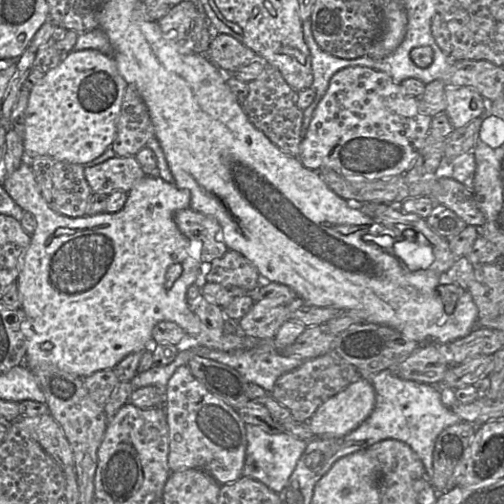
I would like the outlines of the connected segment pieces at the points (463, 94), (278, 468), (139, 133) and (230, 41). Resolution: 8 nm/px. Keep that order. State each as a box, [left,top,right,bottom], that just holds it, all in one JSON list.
[[446,86,488,129],[242,424,308,493],[111,84,155,157],[208,34,258,75]]

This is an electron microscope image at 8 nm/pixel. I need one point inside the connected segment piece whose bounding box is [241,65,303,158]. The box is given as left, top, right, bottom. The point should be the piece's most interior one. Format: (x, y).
(270, 105)

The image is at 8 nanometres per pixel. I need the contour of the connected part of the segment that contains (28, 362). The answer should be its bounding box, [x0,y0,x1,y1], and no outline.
[2,160,257,379]

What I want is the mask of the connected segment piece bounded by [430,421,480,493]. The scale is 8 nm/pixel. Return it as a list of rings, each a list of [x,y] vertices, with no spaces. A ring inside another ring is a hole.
[[[467,421],[446,427],[436,439],[433,452],[433,475],[431,484],[437,493],[454,486],[454,469],[476,431],[477,426]]]

